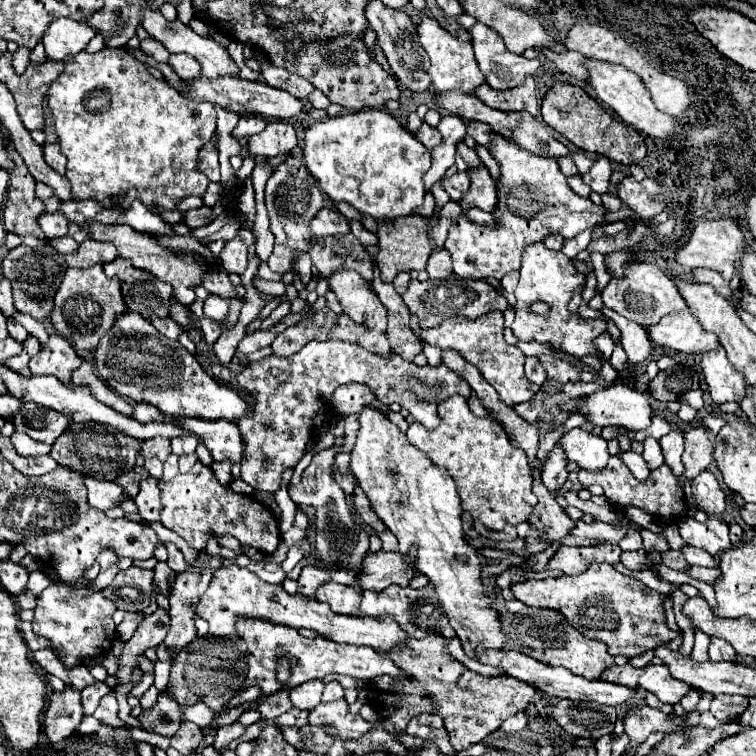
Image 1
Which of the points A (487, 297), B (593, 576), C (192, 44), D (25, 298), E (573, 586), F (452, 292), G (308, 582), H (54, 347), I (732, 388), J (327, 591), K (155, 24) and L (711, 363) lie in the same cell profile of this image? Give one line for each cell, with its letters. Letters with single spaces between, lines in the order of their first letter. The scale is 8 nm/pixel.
A F
B E
C K
D
G
H
I L
J

